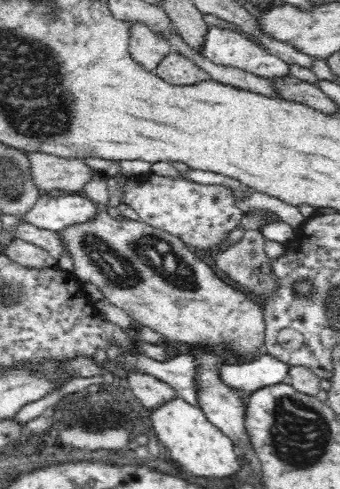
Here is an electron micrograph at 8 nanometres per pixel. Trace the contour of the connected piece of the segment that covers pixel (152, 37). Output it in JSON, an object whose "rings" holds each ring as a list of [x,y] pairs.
{"rings":[[[138,20],[129,21],[129,46],[133,60],[147,70],[154,71],[156,66],[171,52],[169,38],[157,34],[148,24]]]}

